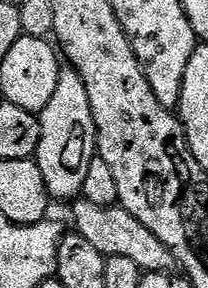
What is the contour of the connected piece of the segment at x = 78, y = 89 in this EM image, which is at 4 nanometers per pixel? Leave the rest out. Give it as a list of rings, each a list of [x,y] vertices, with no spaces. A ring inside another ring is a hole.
[[[73,67],[59,68],[56,91],[52,95],[48,107],[42,109],[40,120],[42,122],[42,138],[36,160],[44,175],[44,183],[55,202],[66,200],[69,202],[81,194],[84,179],[88,179],[88,167],[92,167],[92,159],[95,157],[98,147],[98,132],[92,119],[92,103],[88,99],[88,87],[84,85],[84,79]]]

